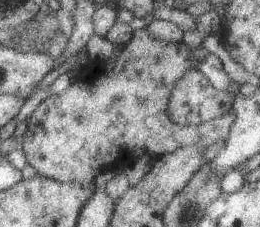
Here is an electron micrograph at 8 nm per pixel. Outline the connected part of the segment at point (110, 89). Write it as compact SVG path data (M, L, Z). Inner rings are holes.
M146 26L135 30L132 39L130 39L125 46L122 46L122 53L118 55L118 59L91 61L90 65L74 73L74 83L72 83L72 85L63 90L60 94L51 95L47 99L44 99L44 101L36 107L30 119L28 119L28 129L26 129L26 132L20 138L18 144L19 147L23 149L24 155L26 155L27 163L36 169L38 176L55 179L60 183L77 181L82 187L90 187L90 185L95 183L96 176L104 170L104 167L106 167L108 163L116 163L118 159L122 159L122 157L126 157L126 155L128 155L128 157L132 155L132 159L138 158L138 155L153 155L153 157L157 159L176 151L179 147L190 147L190 145L198 145L198 147L202 149L202 153L204 153L207 147L210 148L211 145L216 144L218 141L226 141L228 135L230 135L230 127L232 127L232 123L234 123L234 119L236 119L234 113L228 112L212 121L201 123L200 126L178 125L178 123L174 123L168 115L168 101L170 101L170 93L172 93L175 82L178 81L188 69L197 69L198 64L199 60L193 58L191 49L184 44L184 42L164 43L164 41L156 41L156 39L146 31Z

